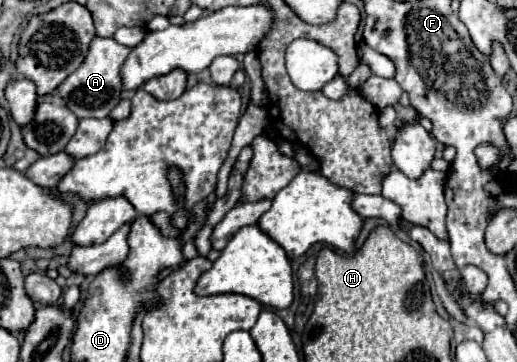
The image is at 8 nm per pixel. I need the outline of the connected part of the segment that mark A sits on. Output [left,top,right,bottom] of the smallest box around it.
[58,38,132,118]

